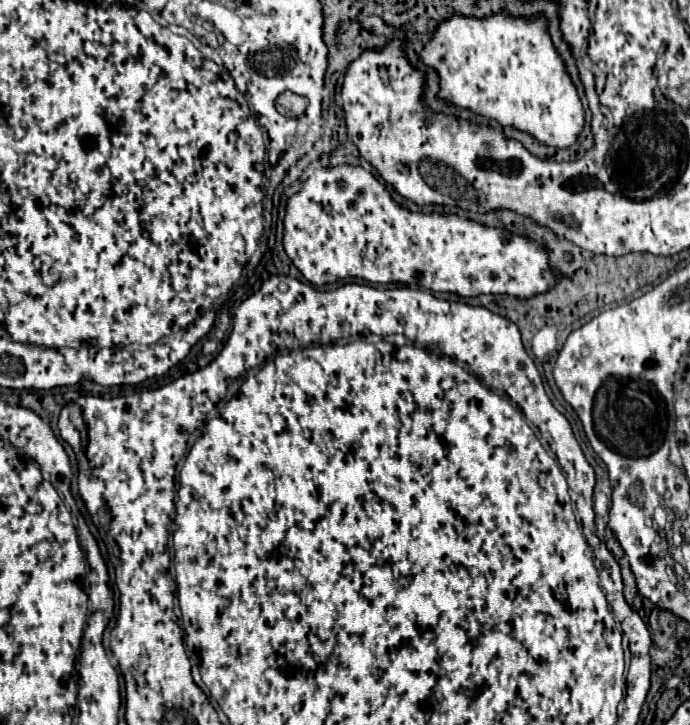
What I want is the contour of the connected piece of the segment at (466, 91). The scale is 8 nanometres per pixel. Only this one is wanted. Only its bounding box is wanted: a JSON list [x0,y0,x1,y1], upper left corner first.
[420,13,584,149]

